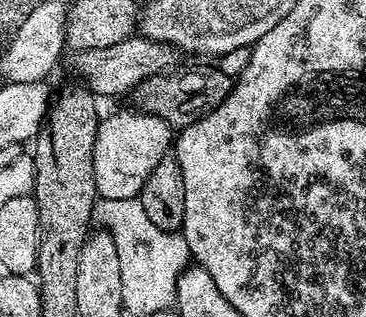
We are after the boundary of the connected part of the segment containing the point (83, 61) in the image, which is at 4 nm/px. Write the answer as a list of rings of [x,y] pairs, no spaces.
[[[133,34],[112,46],[74,51],[69,62],[77,73],[89,78],[87,86],[94,95],[117,96],[130,93],[147,76],[172,67],[173,54],[174,47],[166,46],[163,42],[152,42],[141,34]]]

